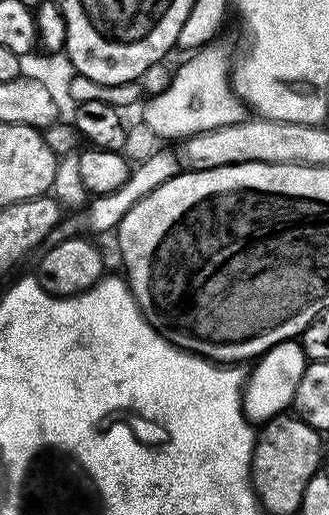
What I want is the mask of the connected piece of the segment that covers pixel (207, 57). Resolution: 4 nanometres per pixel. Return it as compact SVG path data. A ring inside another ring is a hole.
M208 44L195 56L189 57L192 59L185 66L177 68L172 83L161 94L154 95L148 103L143 103L144 122L158 137L183 140L192 134L245 121L246 107L237 98L230 81L234 62L228 59L227 52L218 45Z

